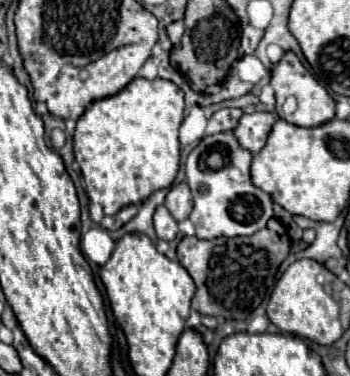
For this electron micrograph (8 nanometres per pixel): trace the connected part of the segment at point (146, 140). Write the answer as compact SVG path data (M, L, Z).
M132 79L116 95L92 101L74 131L74 157L86 181L86 195L90 201L102 205L106 215L116 215L126 205L140 205L150 193L170 187L180 163L178 127L184 117L184 95L178 85L166 79Z

